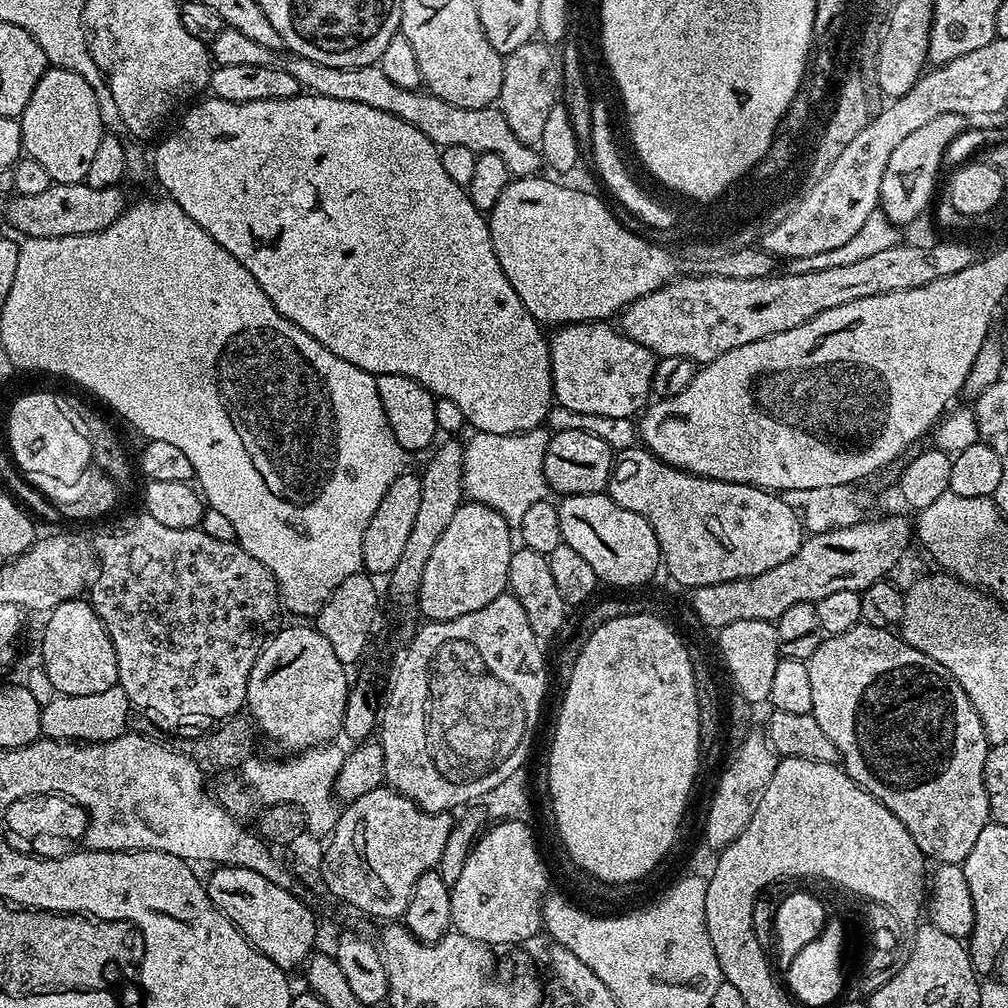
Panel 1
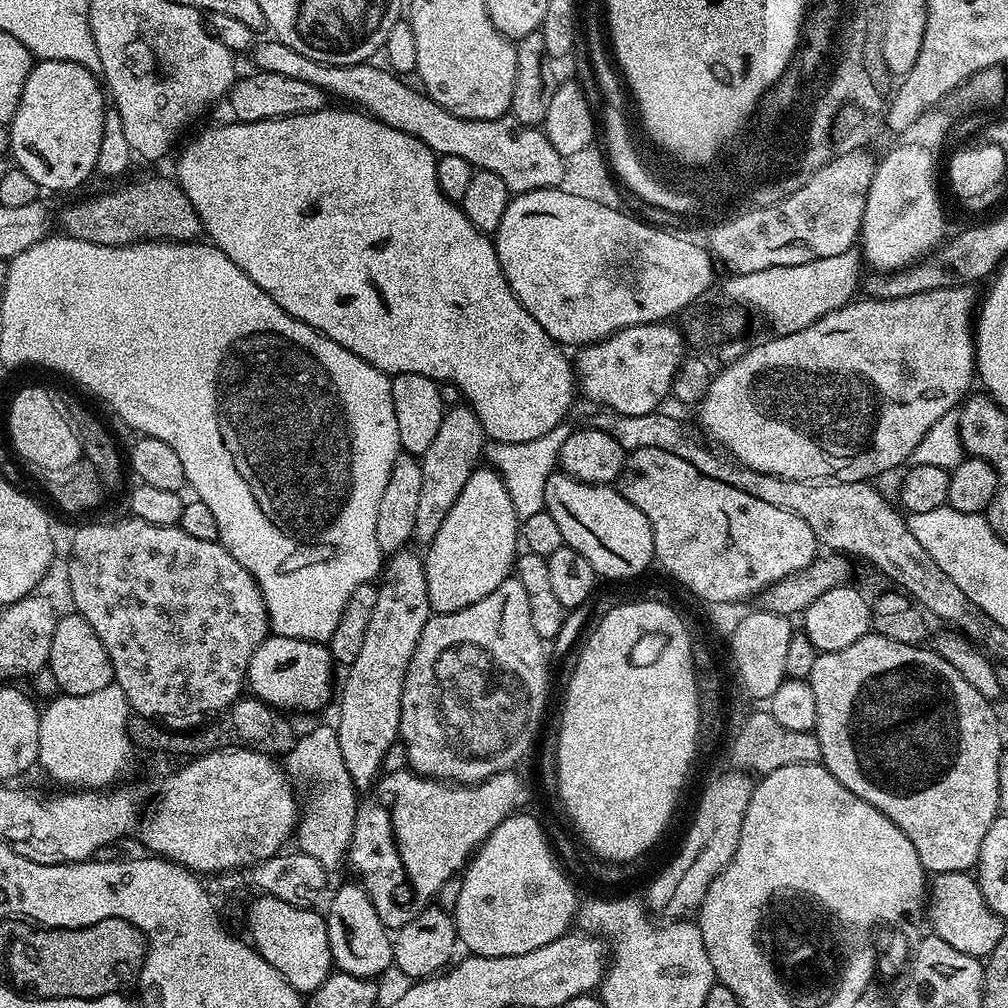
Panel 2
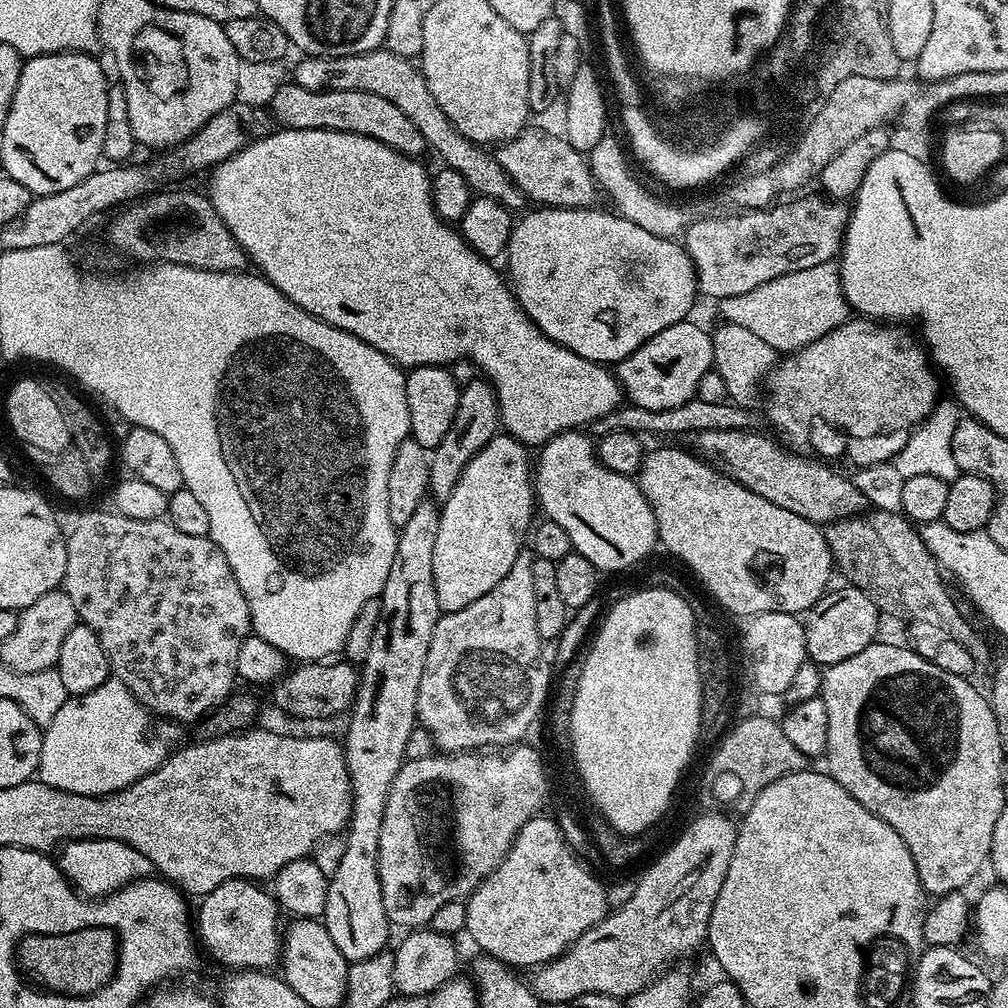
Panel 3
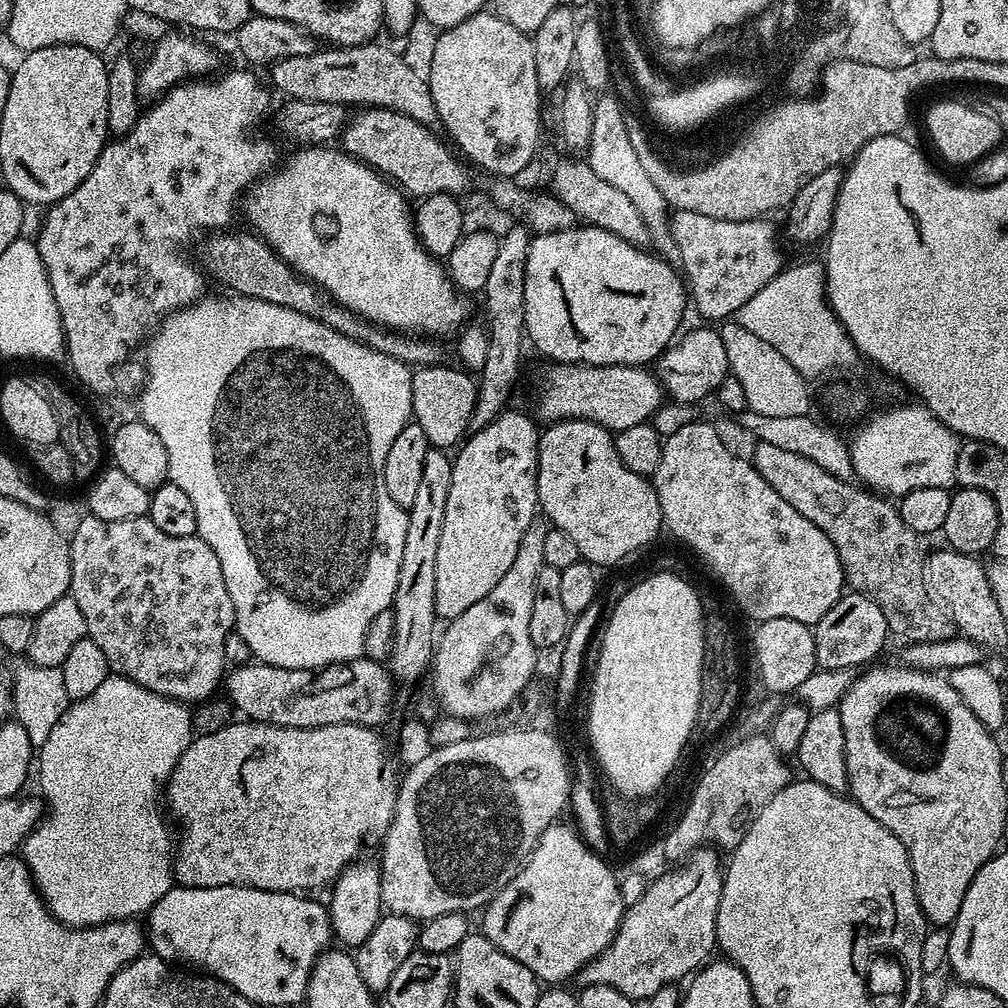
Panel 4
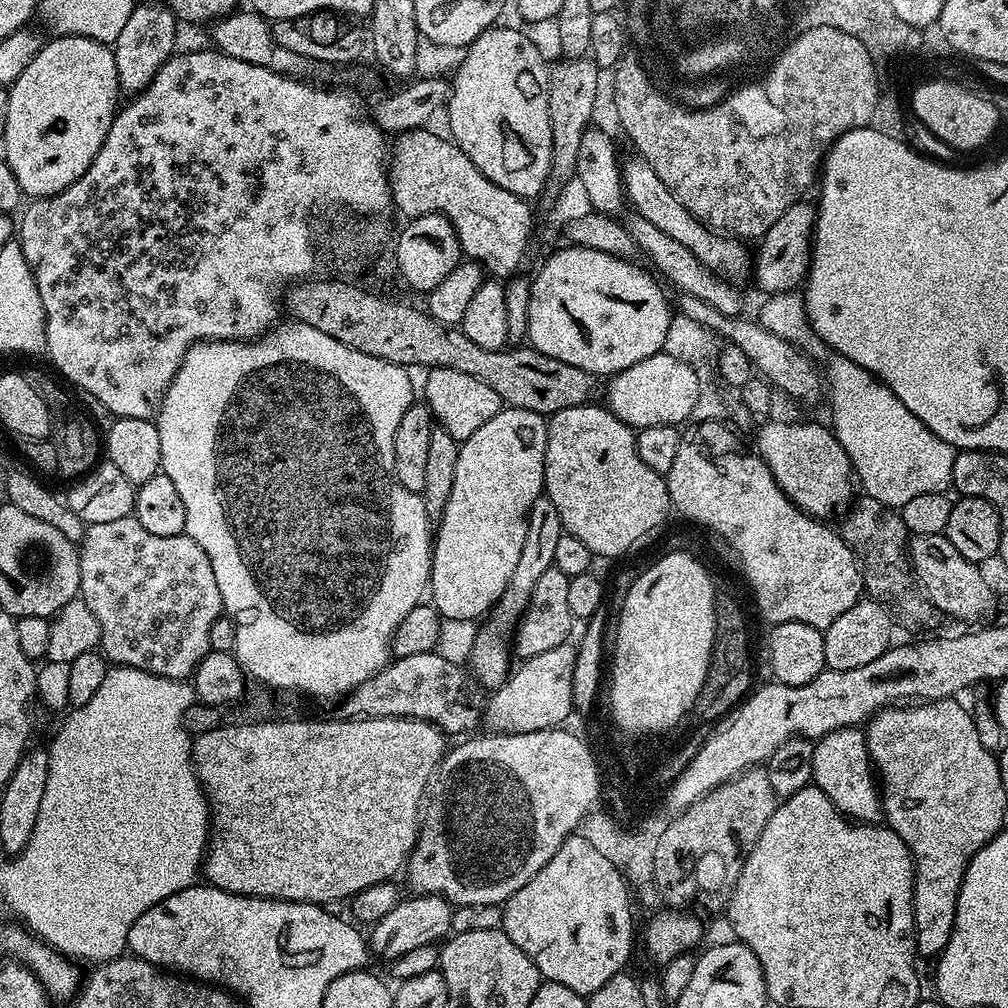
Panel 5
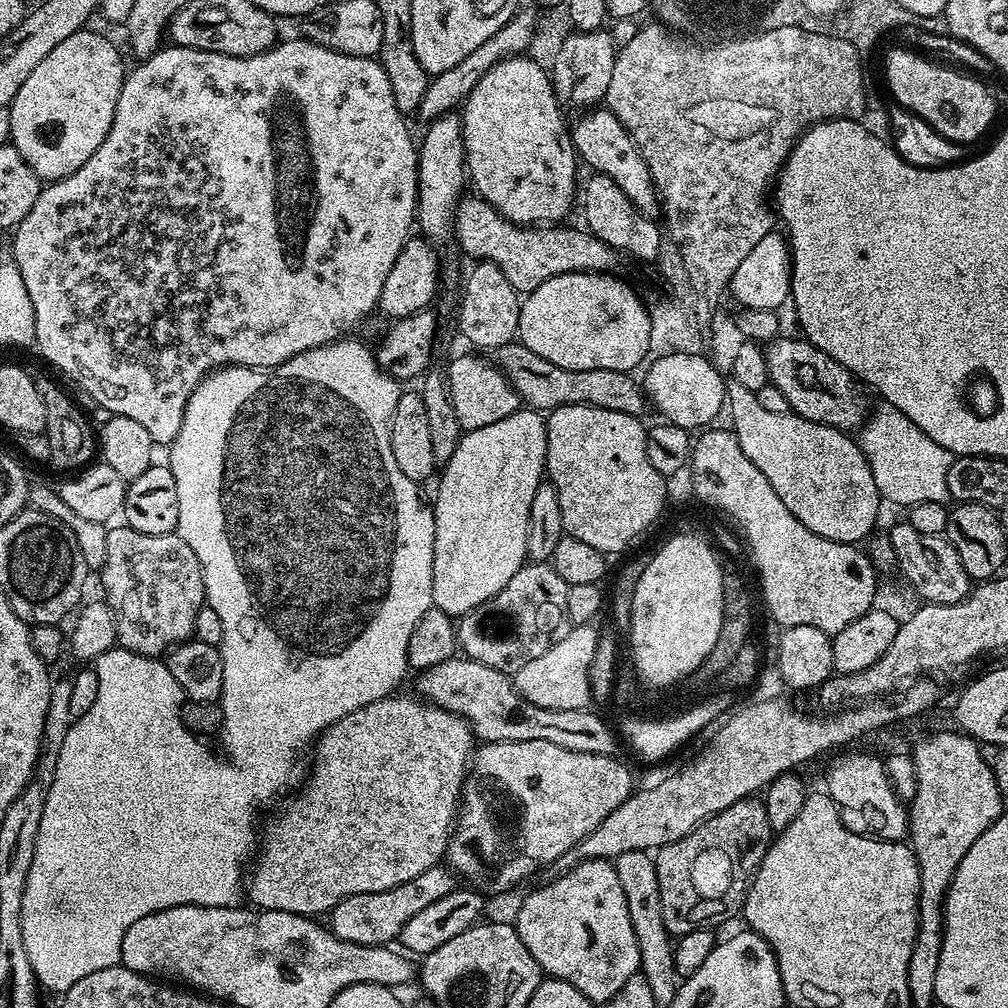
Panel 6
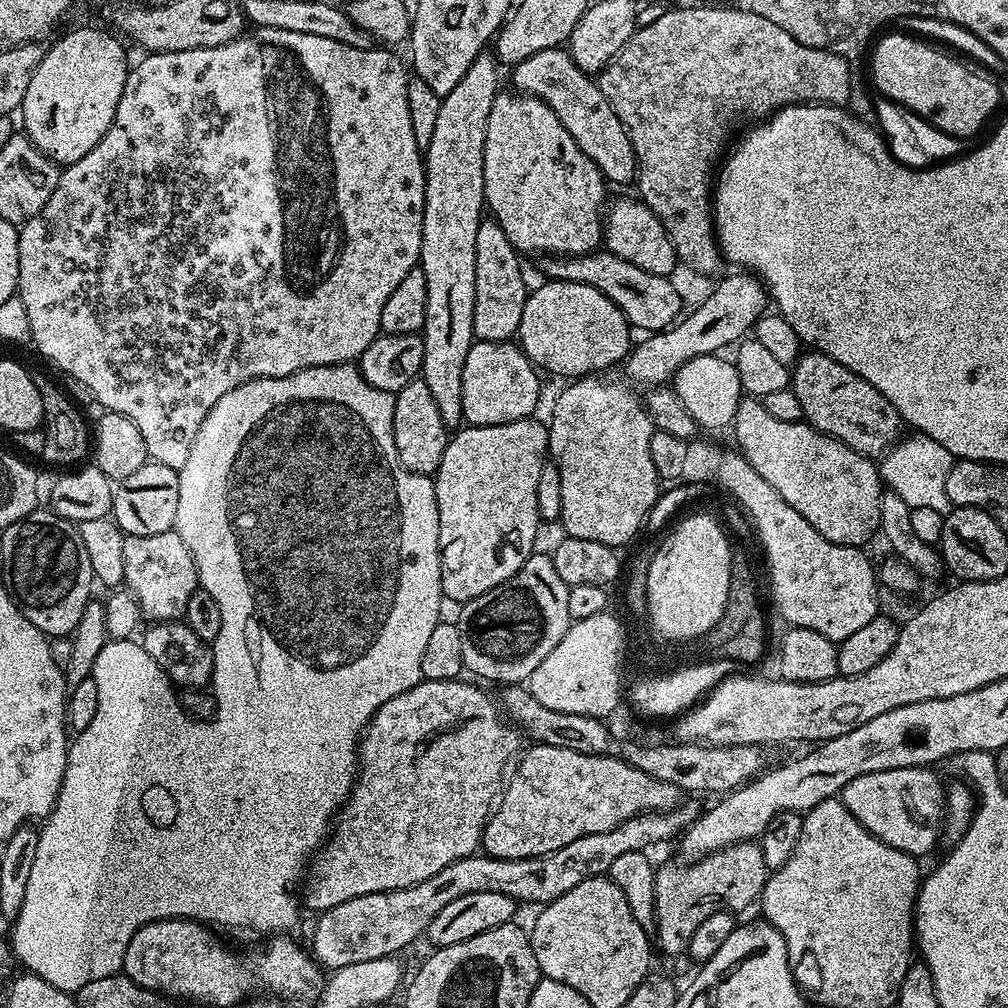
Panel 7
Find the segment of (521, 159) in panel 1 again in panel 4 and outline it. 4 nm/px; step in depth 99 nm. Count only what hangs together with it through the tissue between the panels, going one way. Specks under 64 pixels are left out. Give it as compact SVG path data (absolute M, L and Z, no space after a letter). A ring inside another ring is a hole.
M568 158L556 168L552 176L551 191L574 212L581 221L592 224L602 230L610 230L610 234L618 234L631 244L648 246L653 243L653 235L643 221L638 207L634 206L626 194L598 176L588 162L580 158Z

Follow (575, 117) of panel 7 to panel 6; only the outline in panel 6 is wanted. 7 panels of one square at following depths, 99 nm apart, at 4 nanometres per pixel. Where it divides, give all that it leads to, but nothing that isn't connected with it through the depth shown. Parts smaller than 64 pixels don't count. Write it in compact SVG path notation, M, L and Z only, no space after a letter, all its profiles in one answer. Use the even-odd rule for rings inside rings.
M596 106L585 111L584 116L575 125L571 125L572 145L576 147L576 155L592 167L593 173L610 178L610 182L618 185L618 190L634 202L634 206L642 214L653 218L659 217L662 212L662 201L656 190L656 183L652 180L650 170L646 166L646 158L638 150L632 140L632 135L614 118L614 114L607 106Z

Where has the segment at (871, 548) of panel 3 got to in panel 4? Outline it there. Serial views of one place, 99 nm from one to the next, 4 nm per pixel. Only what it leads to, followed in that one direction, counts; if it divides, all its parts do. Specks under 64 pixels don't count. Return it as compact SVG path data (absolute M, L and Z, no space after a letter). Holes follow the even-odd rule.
M756 440L754 443L750 459L755 468L774 490L778 491L783 499L786 500L794 508L798 510L804 518L810 519L820 530L822 534L826 534L826 538L830 538L830 542L834 542L834 550L838 550L838 558L844 567L844 579L849 589L857 592L863 592L864 595L869 596L871 600L882 610L882 614L886 614L886 622L888 623L888 631L893 637L901 636L904 642L911 642L917 644L918 642L942 642L943 640L951 640L957 635L956 623L950 618L950 614L945 610L944 605L937 600L931 588L928 586L928 579L924 577L924 562L926 559L926 547L924 548L925 541L914 530L910 530L910 526L906 526L906 522L902 522L900 517L900 509L891 499L885 498L883 495L877 494L875 491L869 490L867 487L861 486L856 482L849 482L846 480L839 480L838 477L831 476L818 466L816 462L812 462L798 453L783 450L769 442Z

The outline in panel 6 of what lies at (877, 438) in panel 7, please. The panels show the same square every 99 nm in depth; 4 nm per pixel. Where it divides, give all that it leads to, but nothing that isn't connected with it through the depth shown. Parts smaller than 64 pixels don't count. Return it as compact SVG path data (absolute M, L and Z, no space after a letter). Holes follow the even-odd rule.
M779 336L765 347L765 356L769 377L786 394L793 413L845 432L859 429L867 420L870 403L855 376L807 340Z

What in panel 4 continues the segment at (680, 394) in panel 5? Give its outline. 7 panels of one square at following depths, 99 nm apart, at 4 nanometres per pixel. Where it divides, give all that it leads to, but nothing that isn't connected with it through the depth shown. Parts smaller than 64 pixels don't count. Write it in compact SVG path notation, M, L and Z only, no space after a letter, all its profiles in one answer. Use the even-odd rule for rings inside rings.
M557 364L544 372L540 380L540 389L536 392L535 415L544 422L557 420L589 420L615 434L622 430L630 430L630 426L638 426L651 421L652 417L665 403L666 393L655 373L644 366L635 364Z

